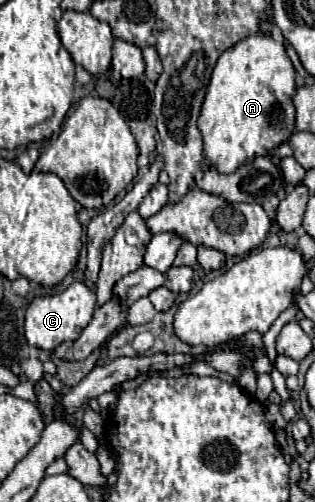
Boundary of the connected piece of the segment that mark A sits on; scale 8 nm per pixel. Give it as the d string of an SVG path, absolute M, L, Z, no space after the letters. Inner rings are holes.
M262 32L240 40L218 58L198 120L210 166L230 174L246 160L274 150L292 136L296 116L292 106L294 78L296 72L284 44Z

